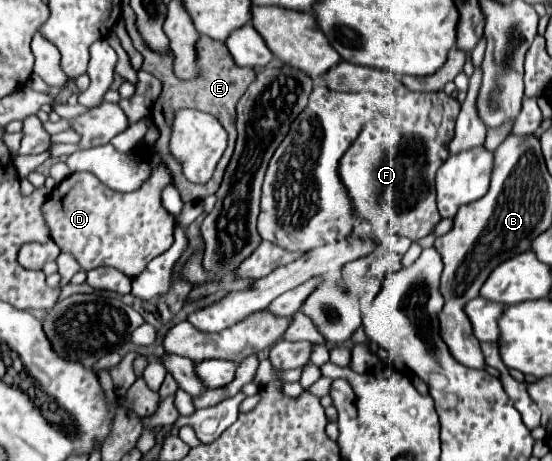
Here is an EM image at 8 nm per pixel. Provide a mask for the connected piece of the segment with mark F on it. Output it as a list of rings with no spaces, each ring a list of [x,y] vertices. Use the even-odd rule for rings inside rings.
[[[338,62],[334,70],[328,70],[322,76],[322,82],[334,90],[334,92],[350,92],[350,90],[372,90],[388,100],[390,114],[378,114],[372,122],[362,126],[360,136],[356,142],[346,150],[346,154],[340,160],[340,178],[352,198],[354,212],[358,218],[370,220],[374,228],[392,228],[394,234],[406,236],[410,240],[420,240],[428,234],[432,234],[434,226],[442,220],[436,208],[436,194],[434,194],[434,182],[432,176],[440,168],[440,164],[448,158],[448,142],[454,136],[454,122],[460,112],[460,102],[454,96],[448,96],[444,90],[438,90],[434,94],[424,92],[412,92],[402,86],[402,82],[390,74],[388,70],[374,70],[374,68],[362,68],[358,64]]]

